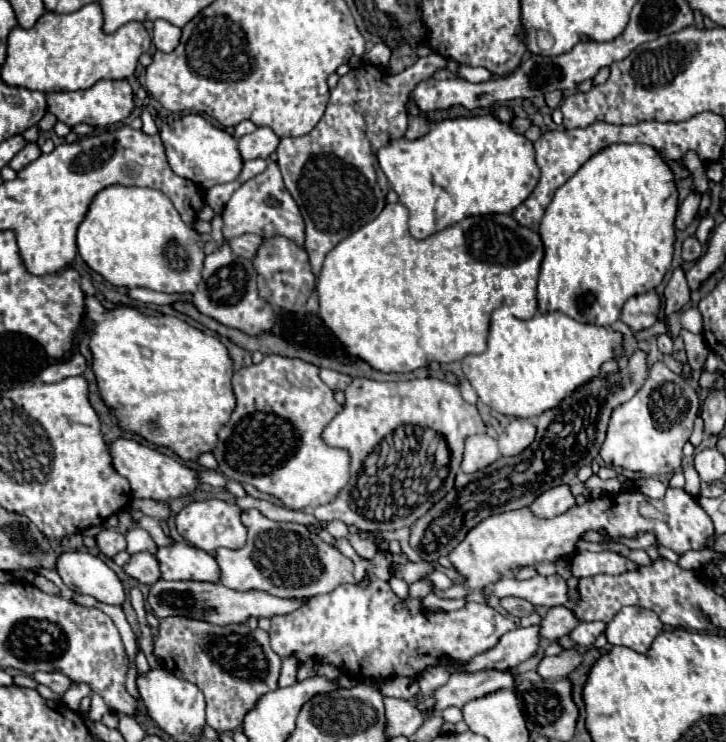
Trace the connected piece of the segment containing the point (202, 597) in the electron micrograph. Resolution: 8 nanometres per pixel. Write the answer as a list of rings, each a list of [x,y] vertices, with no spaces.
[[[157,580],[151,586],[149,598],[147,598],[151,610],[155,612],[157,618],[169,618],[169,616],[185,616],[185,618],[195,618],[203,622],[211,622],[217,626],[229,626],[229,624],[247,624],[247,620],[253,618],[273,618],[273,616],[285,616],[289,612],[295,612],[307,600],[301,598],[277,598],[267,592],[259,590],[247,590],[247,592],[237,592],[231,588],[225,588],[219,582],[165,582]]]

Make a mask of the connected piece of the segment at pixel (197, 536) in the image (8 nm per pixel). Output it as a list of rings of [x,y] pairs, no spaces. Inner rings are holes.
[[[215,498],[195,500],[177,514],[177,530],[191,546],[205,550],[205,552],[213,552],[221,546],[239,550],[245,546],[245,540],[247,540],[247,526],[241,522],[241,514],[243,510],[233,502],[223,502]]]

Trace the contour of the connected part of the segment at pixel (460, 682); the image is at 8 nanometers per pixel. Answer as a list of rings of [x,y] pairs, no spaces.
[[[487,670],[487,672],[475,672],[475,674],[455,674],[449,678],[447,684],[437,688],[433,692],[433,708],[431,714],[443,712],[449,706],[461,708],[467,700],[485,696],[487,692],[495,692],[499,688],[513,688],[515,684],[515,670],[511,672],[499,672],[499,670]]]

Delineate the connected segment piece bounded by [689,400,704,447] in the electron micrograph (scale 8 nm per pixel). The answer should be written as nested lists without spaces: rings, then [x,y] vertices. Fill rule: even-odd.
[[[700,400],[699,416],[695,419],[694,430],[690,436],[689,441],[698,447],[703,440],[703,419],[701,418],[703,401]]]

